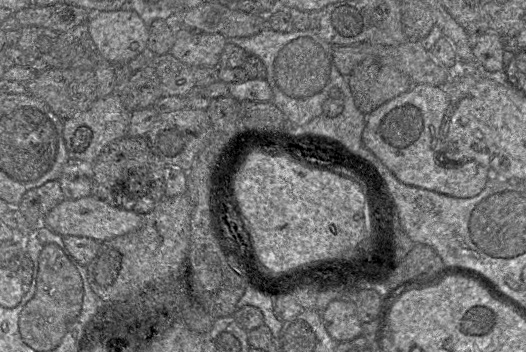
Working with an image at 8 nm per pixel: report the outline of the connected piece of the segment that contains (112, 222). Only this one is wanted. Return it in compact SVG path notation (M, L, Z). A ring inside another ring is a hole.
M89 195L76 200L65 199L43 217L41 224L63 237L87 237L101 243L139 229L142 225L142 216L135 211L112 206Z

